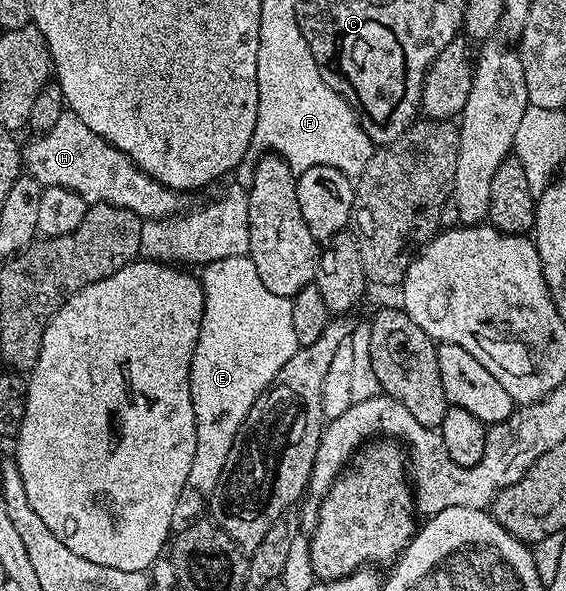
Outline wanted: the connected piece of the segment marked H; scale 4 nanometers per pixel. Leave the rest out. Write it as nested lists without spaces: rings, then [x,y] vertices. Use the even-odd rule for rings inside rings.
[[[69,109],[63,110],[60,121],[56,121],[52,129],[43,131],[34,137],[27,147],[25,144],[20,154],[25,170],[37,183],[41,183],[43,187],[72,189],[77,195],[84,197],[90,205],[95,203],[116,205],[120,209],[128,209],[136,213],[141,220],[169,220],[177,216],[179,214],[177,211],[182,207],[181,201],[178,200],[181,199],[179,192],[145,175],[123,151],[116,149],[108,141],[104,141],[104,137],[92,133],[92,129],[88,129],[88,125],[84,125],[84,121],[80,121],[80,117],[76,117]]]

